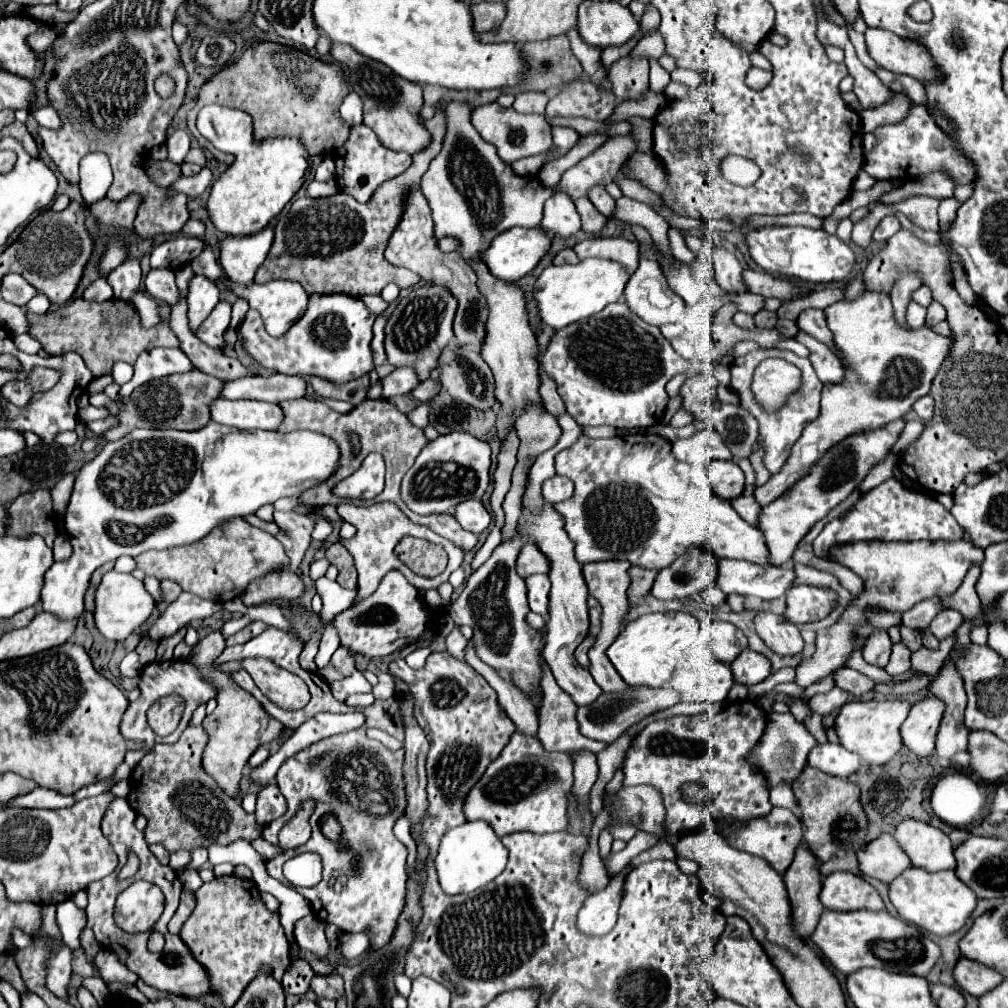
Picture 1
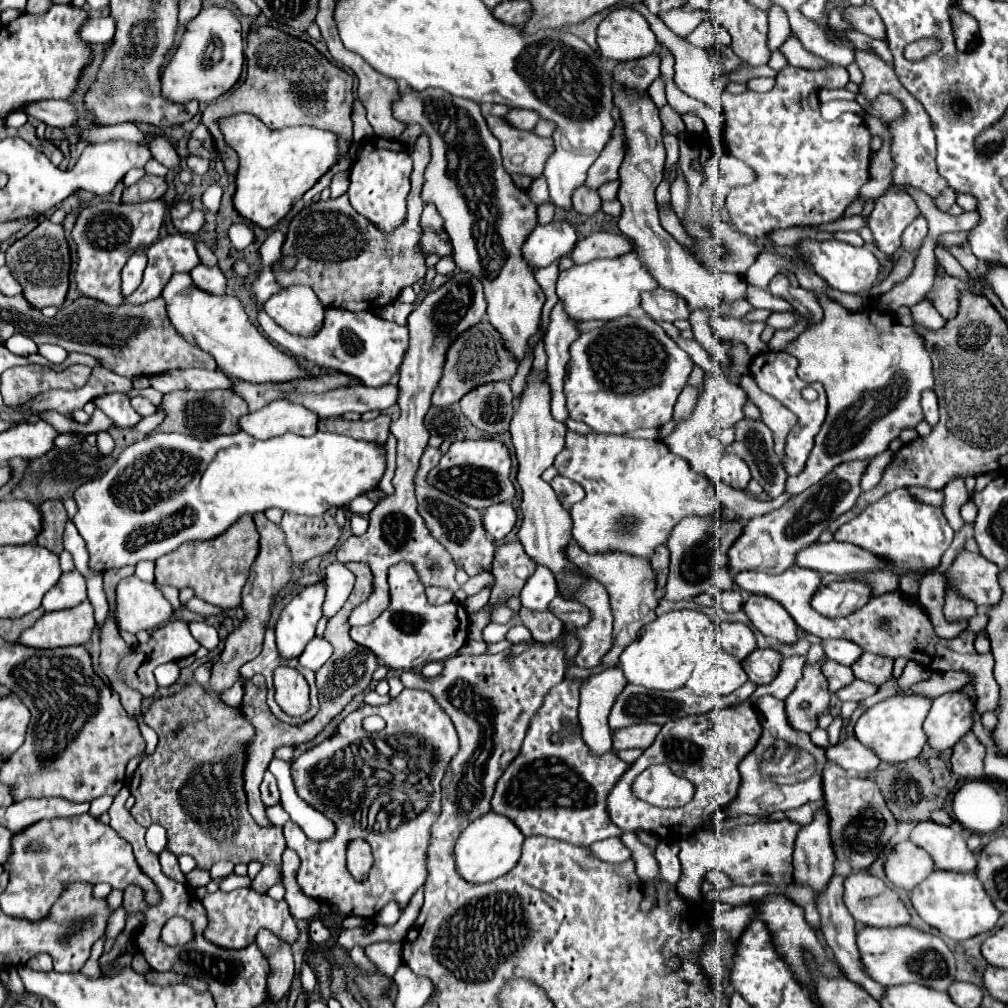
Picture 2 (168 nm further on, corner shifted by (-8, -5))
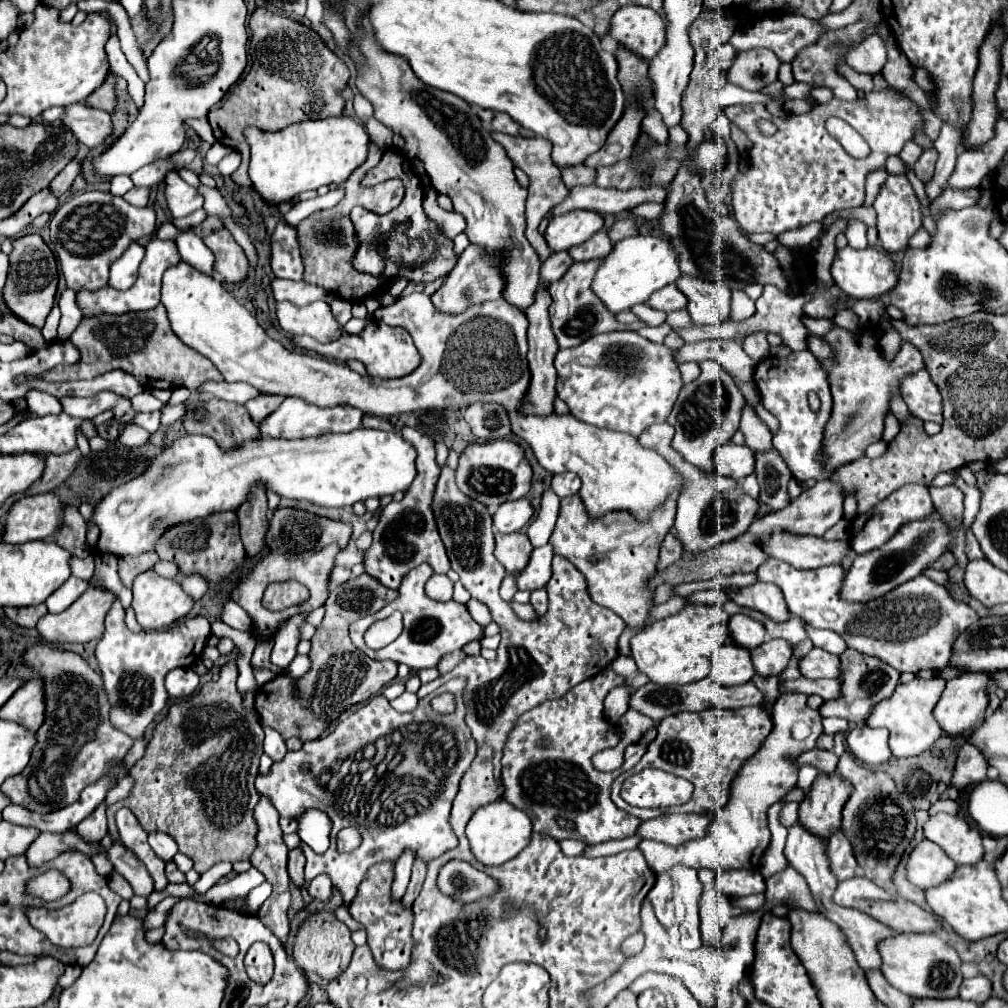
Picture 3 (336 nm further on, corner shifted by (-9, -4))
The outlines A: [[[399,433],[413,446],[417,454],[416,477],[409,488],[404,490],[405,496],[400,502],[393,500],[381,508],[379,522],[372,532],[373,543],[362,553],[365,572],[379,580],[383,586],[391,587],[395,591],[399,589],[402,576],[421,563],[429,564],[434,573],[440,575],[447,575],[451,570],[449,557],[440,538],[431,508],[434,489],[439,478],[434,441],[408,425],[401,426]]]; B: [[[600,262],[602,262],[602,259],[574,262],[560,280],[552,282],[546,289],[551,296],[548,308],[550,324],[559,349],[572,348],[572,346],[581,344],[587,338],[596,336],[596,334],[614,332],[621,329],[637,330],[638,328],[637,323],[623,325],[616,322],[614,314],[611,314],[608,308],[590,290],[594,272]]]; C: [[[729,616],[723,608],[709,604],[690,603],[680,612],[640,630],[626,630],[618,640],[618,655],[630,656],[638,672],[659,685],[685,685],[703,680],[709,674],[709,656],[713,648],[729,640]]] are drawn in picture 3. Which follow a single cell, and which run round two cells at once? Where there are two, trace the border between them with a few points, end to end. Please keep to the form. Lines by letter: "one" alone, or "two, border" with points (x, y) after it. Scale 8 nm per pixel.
A: one
B: one
C: two, border (639, 630), (629, 640), (630, 655)

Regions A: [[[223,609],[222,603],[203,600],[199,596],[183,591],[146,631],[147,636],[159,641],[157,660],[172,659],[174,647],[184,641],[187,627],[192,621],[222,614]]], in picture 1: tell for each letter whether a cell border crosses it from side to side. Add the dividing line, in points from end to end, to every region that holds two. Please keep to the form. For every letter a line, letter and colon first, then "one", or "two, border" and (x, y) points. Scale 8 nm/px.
A: two, border (186, 627), (184, 626), (172, 635), (159, 641)

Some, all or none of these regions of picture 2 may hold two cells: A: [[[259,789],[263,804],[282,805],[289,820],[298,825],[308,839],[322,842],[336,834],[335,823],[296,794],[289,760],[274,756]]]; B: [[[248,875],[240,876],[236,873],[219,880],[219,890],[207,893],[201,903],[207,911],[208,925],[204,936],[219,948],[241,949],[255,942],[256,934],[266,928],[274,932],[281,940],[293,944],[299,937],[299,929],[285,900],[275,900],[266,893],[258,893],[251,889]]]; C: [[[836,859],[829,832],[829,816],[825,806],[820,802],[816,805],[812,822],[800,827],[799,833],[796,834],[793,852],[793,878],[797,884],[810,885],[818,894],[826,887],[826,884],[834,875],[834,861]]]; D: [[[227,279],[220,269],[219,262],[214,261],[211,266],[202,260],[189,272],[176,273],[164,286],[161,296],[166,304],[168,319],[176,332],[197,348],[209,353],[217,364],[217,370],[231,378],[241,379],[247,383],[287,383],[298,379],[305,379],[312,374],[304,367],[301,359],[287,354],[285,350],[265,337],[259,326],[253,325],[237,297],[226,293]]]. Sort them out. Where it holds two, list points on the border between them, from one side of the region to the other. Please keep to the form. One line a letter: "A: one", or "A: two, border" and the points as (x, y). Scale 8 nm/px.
A: two, border (268, 770), (276, 779), (279, 803)
B: two, border (249, 888), (241, 887), (229, 891), (219, 890)
C: one
D: two, border (189, 272), (191, 280), (200, 288), (214, 294), (225, 293)

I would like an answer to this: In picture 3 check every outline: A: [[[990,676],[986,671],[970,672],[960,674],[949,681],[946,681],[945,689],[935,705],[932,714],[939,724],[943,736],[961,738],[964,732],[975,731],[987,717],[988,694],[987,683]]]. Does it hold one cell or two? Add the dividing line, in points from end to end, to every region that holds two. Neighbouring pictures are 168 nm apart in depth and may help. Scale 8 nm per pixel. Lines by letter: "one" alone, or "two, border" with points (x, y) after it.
A: one

